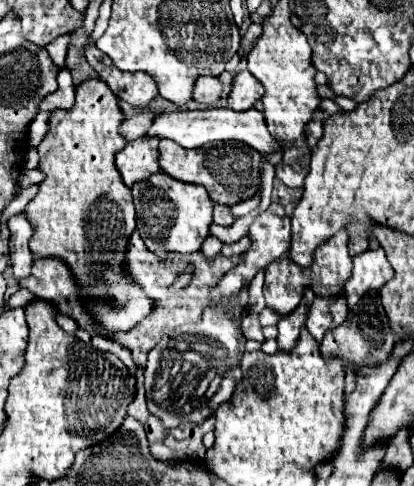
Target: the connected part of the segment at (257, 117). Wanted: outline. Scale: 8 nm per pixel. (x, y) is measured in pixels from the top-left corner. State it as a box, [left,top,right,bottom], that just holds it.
[146,108,282,156]

